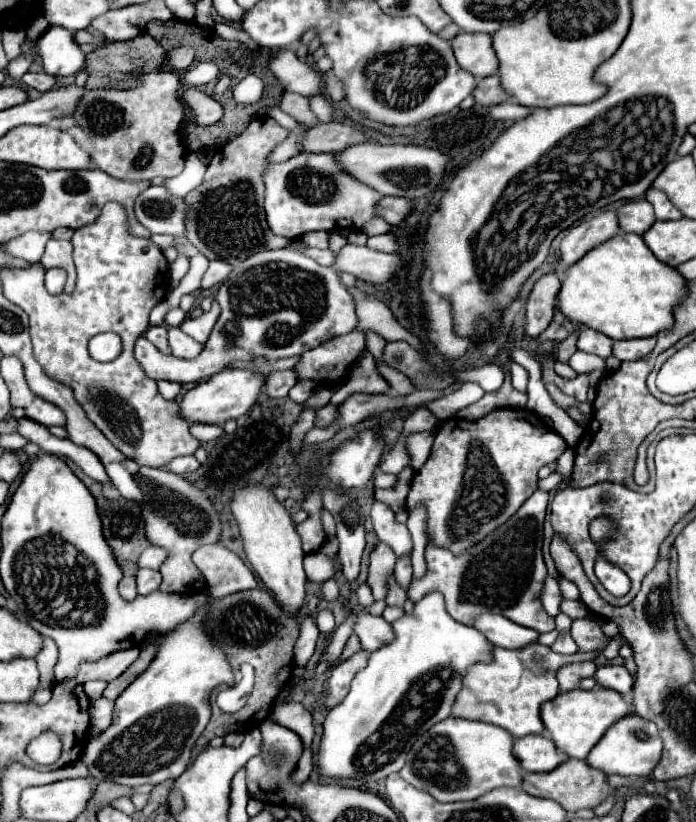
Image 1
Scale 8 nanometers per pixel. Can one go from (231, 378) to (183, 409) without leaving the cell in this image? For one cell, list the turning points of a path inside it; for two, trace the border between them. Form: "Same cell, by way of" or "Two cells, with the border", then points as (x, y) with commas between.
Same cell, by way of (200, 398)

